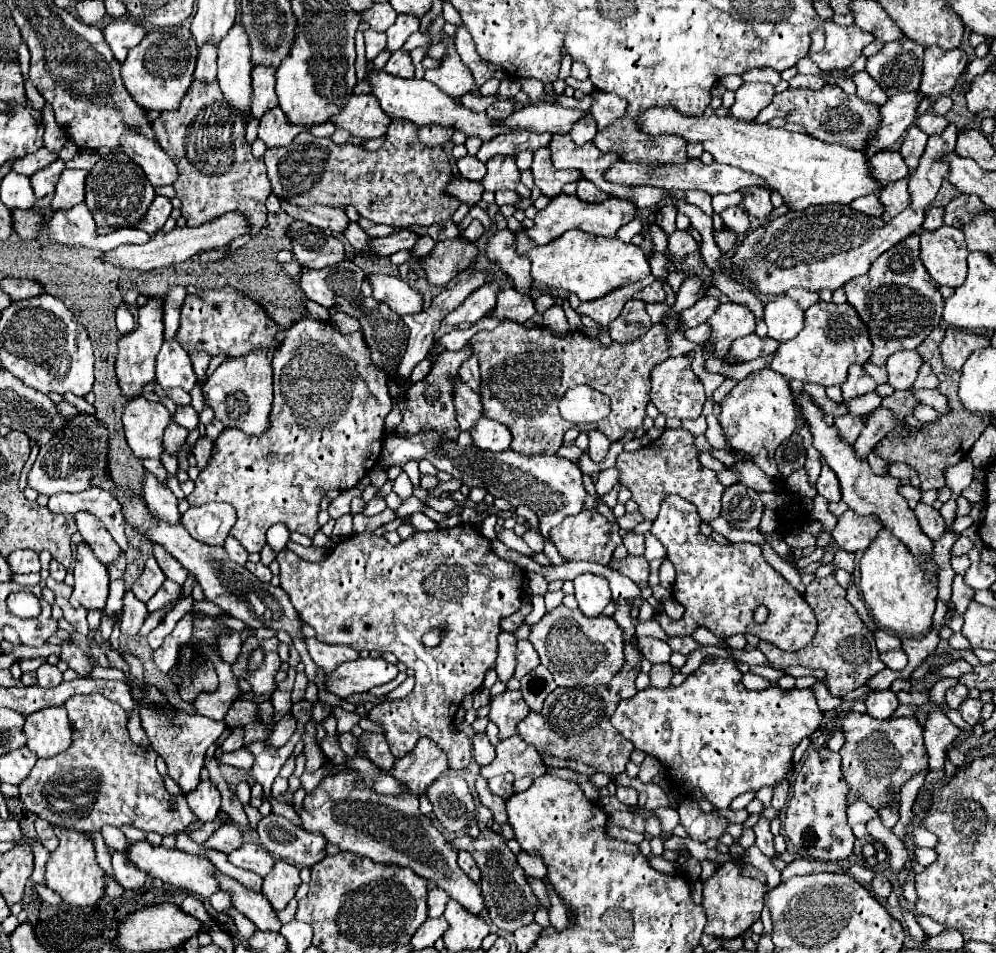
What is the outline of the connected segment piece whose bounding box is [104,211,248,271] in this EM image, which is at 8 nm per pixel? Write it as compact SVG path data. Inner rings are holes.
M226 213L206 225L198 227L174 227L170 233L158 233L152 237L146 245L120 245L118 249L112 249L104 255L106 263L112 263L116 267L126 267L126 269L138 269L138 271L152 271L156 267L168 267L174 263L182 263L190 259L192 255L200 251L210 251L210 249L226 249L232 239L246 235L248 233L248 221L240 213Z

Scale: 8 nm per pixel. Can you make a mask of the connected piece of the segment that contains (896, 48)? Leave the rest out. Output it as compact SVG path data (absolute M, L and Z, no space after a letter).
M910 39L892 41L876 55L868 57L866 71L876 83L880 83L888 97L916 91L922 75L922 55L924 47Z

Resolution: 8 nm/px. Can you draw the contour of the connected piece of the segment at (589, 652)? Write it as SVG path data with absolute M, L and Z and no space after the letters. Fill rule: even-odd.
M564 605L548 611L536 625L532 625L528 641L534 645L536 653L540 655L542 665L552 673L556 685L562 687L576 687L576 685L606 685L610 679L620 671L624 665L624 643L622 643L622 629L616 625L612 617L586 617L580 609L568 609Z

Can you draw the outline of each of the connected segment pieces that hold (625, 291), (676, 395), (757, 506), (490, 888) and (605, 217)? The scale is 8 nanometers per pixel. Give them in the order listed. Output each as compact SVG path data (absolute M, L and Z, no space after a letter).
M648 275L646 279L638 281L638 283L630 283L628 287L620 287L618 291L612 291L610 295L602 297L602 299L594 299L594 301L580 301L574 293L570 293L570 305L572 309L578 313L578 315L588 315L592 317L596 323L600 325L608 325L610 321L614 321L620 313L622 313L622 307L628 299L632 299L634 293L642 291L646 285L650 285L652 281L660 281L664 283L662 279L654 277L654 275Z
M678 355L678 357L668 357L660 365L654 367L650 373L650 401L656 405L656 409L666 415L666 417L678 417L678 419L696 419L702 413L702 405L706 401L704 387L698 381L698 377L690 369L692 357L690 355Z
M734 483L726 487L722 495L722 511L720 517L724 517L730 527L736 529L756 529L760 523L764 511L764 503L760 501L760 495L740 483Z
M484 829L476 839L472 839L468 835L454 839L452 847L466 849L474 857L474 861L480 869L480 875L482 875L480 889L482 889L482 897L486 901L486 911L498 929L514 933L522 925L530 925L534 921L534 913L538 911L538 899L534 897L524 871L516 863L516 855L508 849L502 835L494 833L492 829Z
M560 193L558 197L550 199L546 209L538 211L538 215L534 219L534 227L526 229L526 237L536 245L546 245L546 243L558 239L560 235L564 235L568 229L582 229L582 231L592 233L592 235L614 237L616 231L622 225L626 225L628 221L632 221L632 219L634 219L634 205L630 201L626 201L626 199L610 197L604 203L586 203L586 201L578 199L576 195Z

